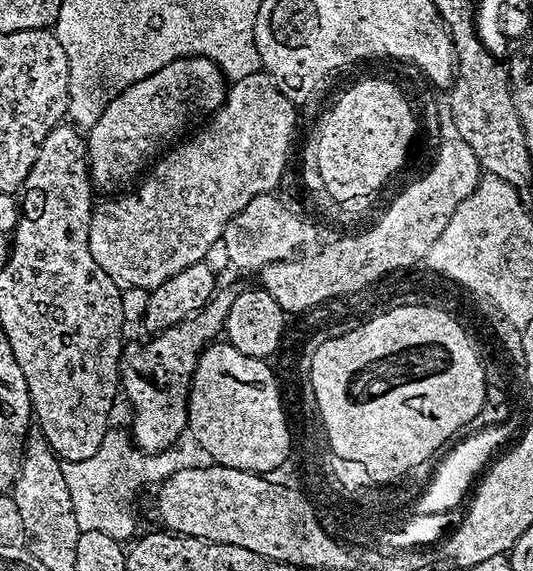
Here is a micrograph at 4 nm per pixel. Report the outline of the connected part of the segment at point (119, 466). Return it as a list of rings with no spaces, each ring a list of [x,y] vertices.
[[[112,427],[89,459],[63,462],[62,475],[69,488],[74,517],[81,533],[99,531],[118,542],[127,541],[136,529],[136,501],[140,491],[149,484],[151,487],[159,485],[177,472],[180,462],[175,453],[172,449],[158,453],[142,452],[125,430],[122,432]]]

